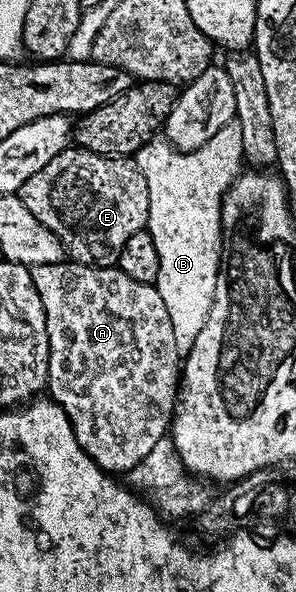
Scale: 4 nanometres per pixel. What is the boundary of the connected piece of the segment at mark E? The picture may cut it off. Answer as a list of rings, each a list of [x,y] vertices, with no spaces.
[[[68,146],[49,166],[37,170],[17,193],[29,206],[29,214],[41,222],[63,244],[64,253],[78,264],[93,268],[118,265],[121,246],[133,234],[144,231],[149,218],[149,190],[139,165],[131,158],[93,154],[87,148]]]

